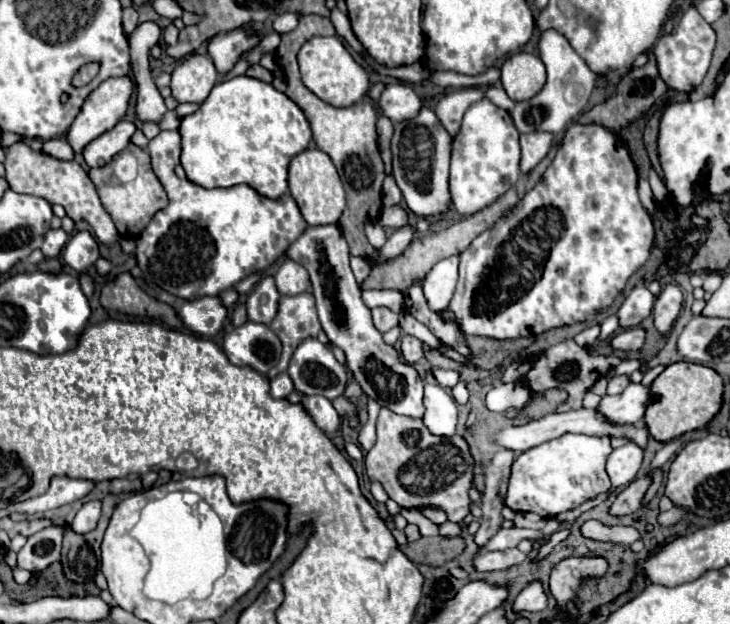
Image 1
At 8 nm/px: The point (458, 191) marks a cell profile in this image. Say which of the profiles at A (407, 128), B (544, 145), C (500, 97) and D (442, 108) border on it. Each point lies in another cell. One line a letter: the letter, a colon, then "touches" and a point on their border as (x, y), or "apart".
A: touches (449, 173)
B: touches (520, 154)
C: touches (496, 104)
D: touches (464, 113)

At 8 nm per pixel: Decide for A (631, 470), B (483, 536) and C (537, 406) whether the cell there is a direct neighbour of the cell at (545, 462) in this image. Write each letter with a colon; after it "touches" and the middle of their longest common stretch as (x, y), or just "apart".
A: touches (605, 469)
B: touches (508, 480)
C: apart

